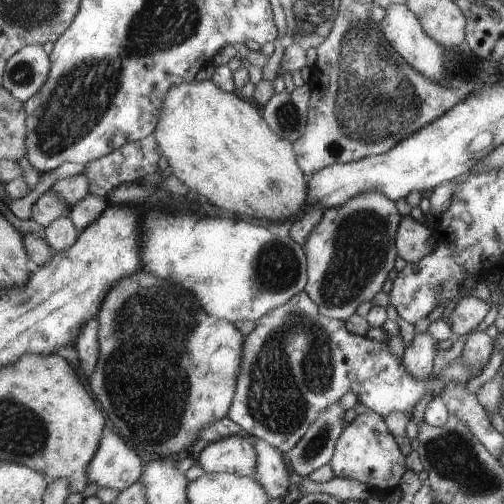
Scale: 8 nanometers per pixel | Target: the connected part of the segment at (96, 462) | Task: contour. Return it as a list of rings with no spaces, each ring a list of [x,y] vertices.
[[[108,426],[86,468],[86,476],[88,484],[123,492],[139,480],[142,470],[144,466],[140,456],[118,436],[112,426]]]

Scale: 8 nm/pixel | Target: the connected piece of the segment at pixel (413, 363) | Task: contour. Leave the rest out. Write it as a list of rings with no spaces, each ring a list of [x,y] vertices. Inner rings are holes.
[[[415,332],[414,340],[405,346],[403,365],[418,382],[424,382],[432,371],[432,362],[437,354],[436,340],[428,332]]]

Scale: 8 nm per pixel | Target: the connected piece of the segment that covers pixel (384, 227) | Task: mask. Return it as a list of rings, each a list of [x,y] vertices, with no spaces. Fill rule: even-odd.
[[[368,192],[350,198],[350,201],[338,208],[326,208],[322,220],[313,227],[306,240],[306,256],[309,258],[309,284],[303,290],[318,305],[318,310],[328,318],[346,321],[348,316],[362,304],[372,300],[388,278],[388,272],[394,268],[396,246],[394,238],[400,222],[400,212],[396,204],[380,192]]]

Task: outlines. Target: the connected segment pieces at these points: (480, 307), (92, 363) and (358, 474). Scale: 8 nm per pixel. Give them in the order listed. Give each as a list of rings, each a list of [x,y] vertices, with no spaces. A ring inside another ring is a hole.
[[[466,294],[458,302],[447,321],[458,338],[463,334],[468,334],[470,330],[474,330],[484,320],[489,310],[490,304],[486,300]]]
[[[96,317],[86,322],[86,326],[78,332],[74,344],[74,349],[76,349],[79,356],[79,368],[88,378],[94,374],[94,368],[96,368],[101,356],[98,342],[98,320],[96,320]]]
[[[370,411],[357,415],[348,426],[344,427],[329,464],[336,477],[357,480],[382,493],[398,486],[400,476],[406,472],[404,462],[406,462],[404,454],[400,452],[394,436],[386,428],[384,417]]]

